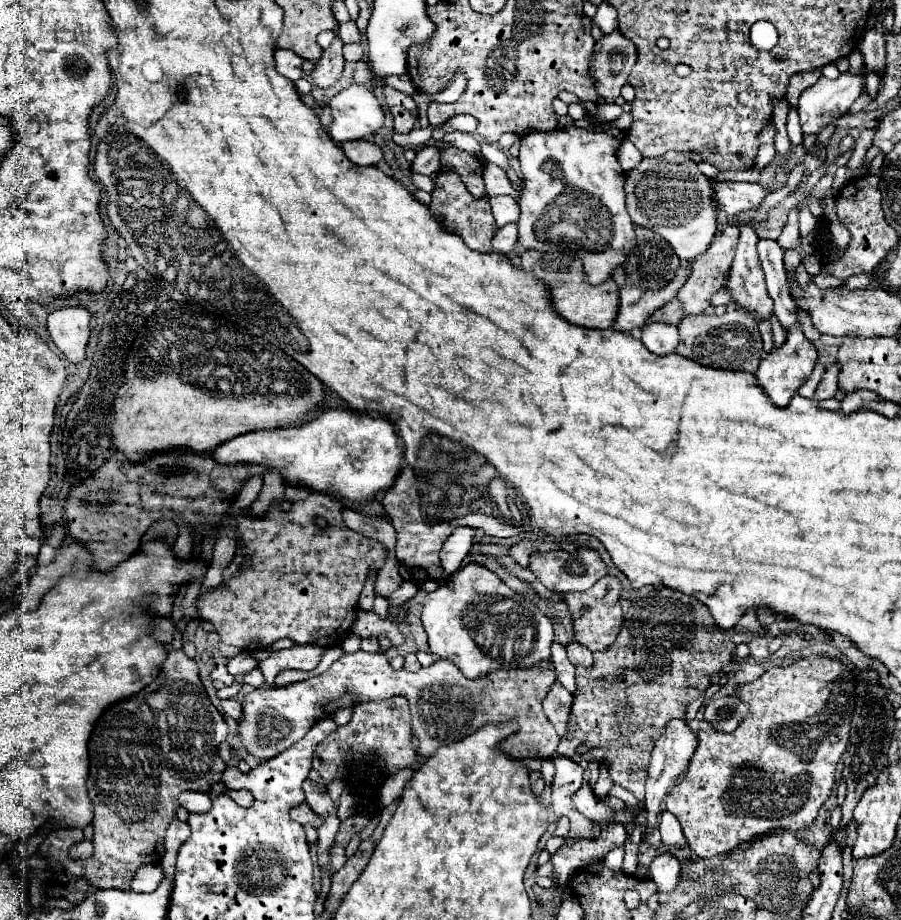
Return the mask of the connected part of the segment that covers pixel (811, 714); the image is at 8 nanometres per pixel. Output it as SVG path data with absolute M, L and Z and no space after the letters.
M810 656L792 666L770 668L758 680L736 688L734 696L748 704L748 714L734 732L718 732L700 722L698 748L684 780L666 796L668 810L678 818L690 850L700 858L728 854L754 836L774 832L798 832L808 828L820 806L834 790L834 774L848 746L850 722L856 698L856 676L840 660Z

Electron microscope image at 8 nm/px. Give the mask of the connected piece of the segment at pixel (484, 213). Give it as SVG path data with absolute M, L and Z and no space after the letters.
M450 172L436 174L434 176L434 184L436 184L436 190L432 192L430 210L442 220L444 228L458 232L470 248L482 250L482 252L490 252L492 250L490 242L492 242L494 232L498 230L498 226L496 226L496 220L492 216L488 200L474 200L470 196L470 192L466 192L466 186L462 184L462 180L458 176L450 174Z

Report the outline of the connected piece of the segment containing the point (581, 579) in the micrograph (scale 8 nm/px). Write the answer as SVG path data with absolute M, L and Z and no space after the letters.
M580 548L572 554L566 550L532 554L530 568L554 594L588 590L606 576L606 564L590 548Z

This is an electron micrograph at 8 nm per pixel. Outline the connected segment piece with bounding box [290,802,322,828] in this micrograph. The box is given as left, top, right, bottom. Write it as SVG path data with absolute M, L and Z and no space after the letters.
M306 802L300 804L298 808L292 808L292 810L290 810L290 816L292 816L292 820L296 820L298 824L310 824L310 826L314 826L314 828L318 828L318 826L322 824L322 818L320 818L318 814L314 814L312 808L310 808Z

